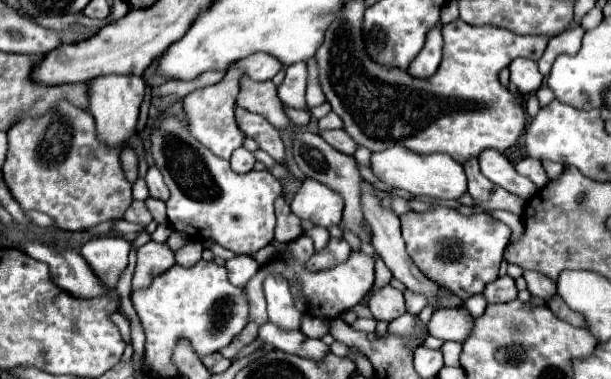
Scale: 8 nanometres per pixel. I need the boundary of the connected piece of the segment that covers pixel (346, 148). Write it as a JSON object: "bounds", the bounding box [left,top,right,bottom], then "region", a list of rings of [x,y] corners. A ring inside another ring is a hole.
{"bounds":[320,130,358,156],"region":[[[326,130],[326,132],[320,132],[320,136],[322,136],[330,146],[334,146],[336,150],[340,150],[340,152],[344,152],[344,154],[350,154],[350,156],[354,156],[354,152],[356,152],[356,148],[358,148],[358,144],[356,144],[344,130]]]}

